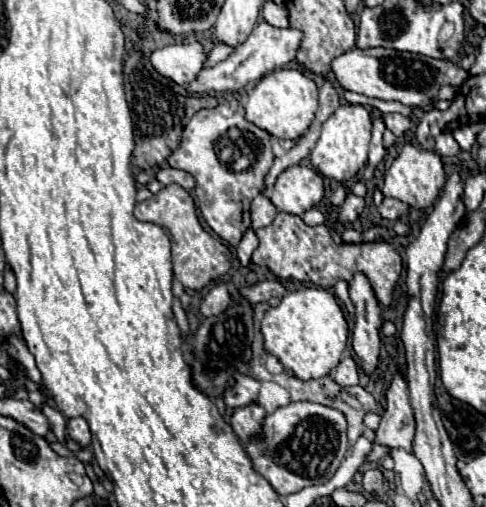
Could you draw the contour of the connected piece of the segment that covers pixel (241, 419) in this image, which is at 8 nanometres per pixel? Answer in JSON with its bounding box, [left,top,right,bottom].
[230,402,266,444]

